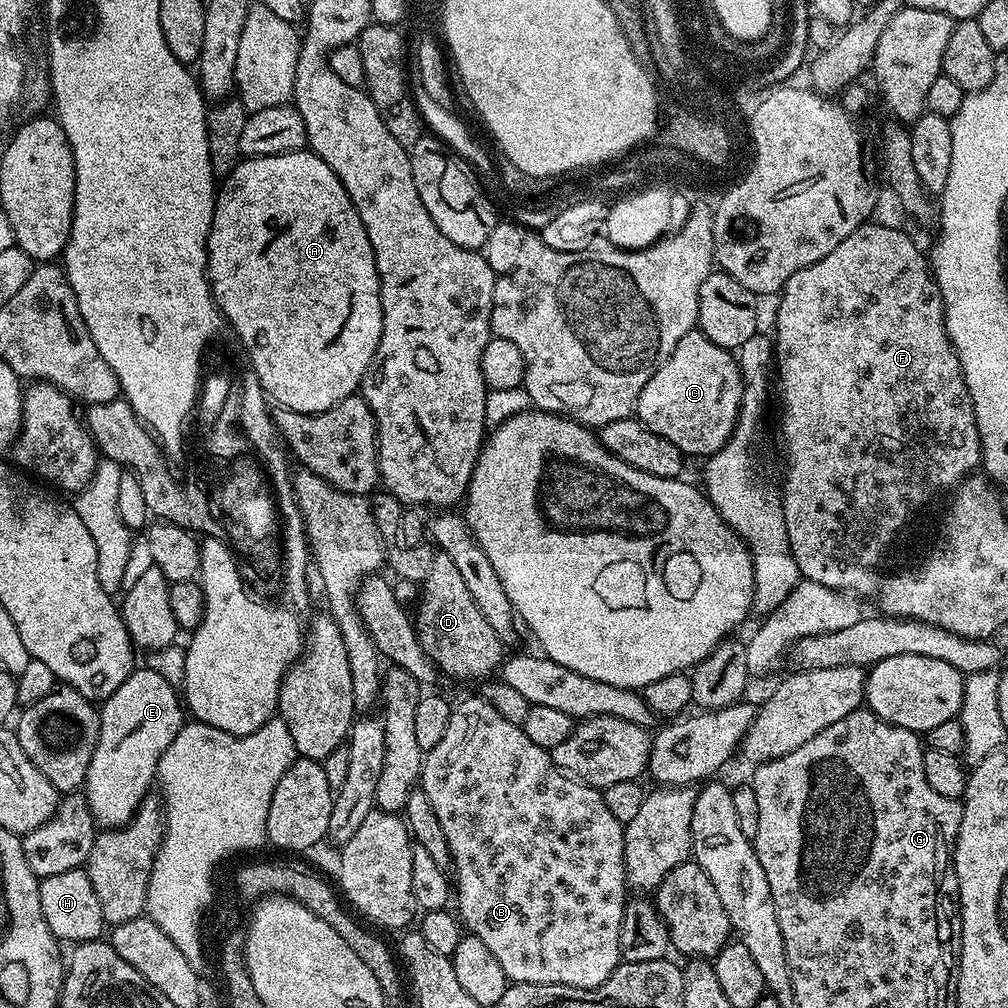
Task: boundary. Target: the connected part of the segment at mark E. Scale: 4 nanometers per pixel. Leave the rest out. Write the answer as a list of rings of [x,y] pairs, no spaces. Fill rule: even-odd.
[[[144,666],[133,669],[131,675],[118,686],[118,690],[101,703],[99,714],[99,738],[96,739],[95,750],[87,766],[82,794],[87,798],[92,820],[97,827],[107,830],[128,824],[136,815],[141,802],[149,795],[150,786],[152,784],[153,787],[156,780],[155,774],[161,755],[184,723],[184,710],[175,685],[166,681],[166,678],[152,667]]]

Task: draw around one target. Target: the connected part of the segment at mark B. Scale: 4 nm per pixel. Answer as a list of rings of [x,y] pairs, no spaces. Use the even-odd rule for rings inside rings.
[[[483,695],[468,696],[461,704],[457,703],[453,707],[450,714],[450,723],[446,725],[446,734],[442,734],[442,738],[438,741],[438,746],[434,746],[424,754],[424,764],[420,768],[419,787],[424,789],[426,798],[430,798],[430,806],[434,806],[434,814],[438,814],[438,823],[442,826],[442,834],[446,834],[446,846],[450,846],[450,854],[452,855],[451,871],[454,873],[454,908],[458,913],[458,919],[465,929],[471,935],[482,938],[482,942],[494,953],[494,958],[498,958],[498,962],[502,965],[502,970],[508,975],[509,981],[514,984],[561,984],[562,986],[574,986],[575,988],[597,988],[602,986],[602,982],[606,982],[606,978],[610,978],[610,974],[614,974],[614,970],[621,964],[620,947],[618,946],[618,930],[622,930],[622,914],[626,903],[626,895],[629,891],[628,875],[624,869],[624,825],[618,822],[618,818],[614,818],[614,814],[610,814],[610,809],[604,801],[604,793],[599,788],[593,788],[591,784],[583,783],[575,778],[569,778],[565,773],[557,768],[552,761],[549,749],[542,746],[534,746],[534,742],[530,742],[530,738],[526,738],[523,727],[514,722],[506,722],[506,718],[502,718],[502,714],[498,714],[498,710],[494,710],[494,706]]]

